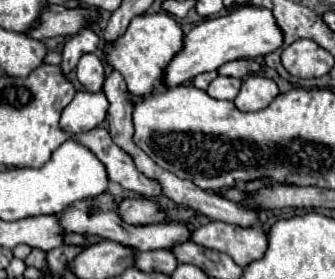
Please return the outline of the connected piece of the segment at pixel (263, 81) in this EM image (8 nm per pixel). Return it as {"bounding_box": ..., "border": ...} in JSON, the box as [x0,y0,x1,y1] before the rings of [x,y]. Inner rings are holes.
{"bounding_box":[233,75,279,111],"border":[[[251,75],[243,81],[243,87],[233,103],[239,111],[259,111],[265,109],[277,95],[279,95],[279,87],[273,79]]]}

